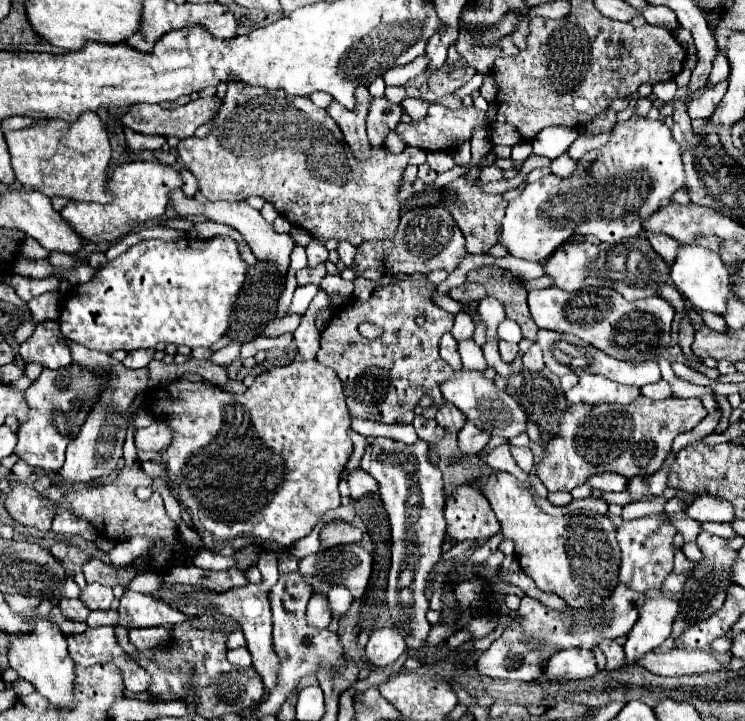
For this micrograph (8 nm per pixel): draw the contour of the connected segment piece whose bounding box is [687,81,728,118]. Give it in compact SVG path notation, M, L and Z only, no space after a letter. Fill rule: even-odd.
M723 81L717 86L709 86L709 88L697 92L687 104L689 116L691 118L709 118L715 112L715 108L721 102L721 98L723 98L727 88L728 81Z

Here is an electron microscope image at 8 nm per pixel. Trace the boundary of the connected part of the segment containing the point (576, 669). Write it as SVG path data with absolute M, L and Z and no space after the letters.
M569 648L553 654L543 670L551 680L575 680L593 676L597 672L597 664L591 650Z

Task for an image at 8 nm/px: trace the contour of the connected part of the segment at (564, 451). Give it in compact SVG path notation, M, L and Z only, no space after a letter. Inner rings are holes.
M639 396L631 404L569 404L559 418L559 432L545 444L543 458L535 468L549 492L571 492L593 474L617 472L625 478L655 474L677 434L693 430L707 416L699 398L649 400Z

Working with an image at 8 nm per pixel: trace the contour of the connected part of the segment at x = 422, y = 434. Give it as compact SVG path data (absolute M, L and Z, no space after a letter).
M415 414L413 426L415 426L419 438L427 440L427 442L437 442L437 440L441 440L445 436L445 430L439 424L435 424L435 420L427 420L421 414Z

